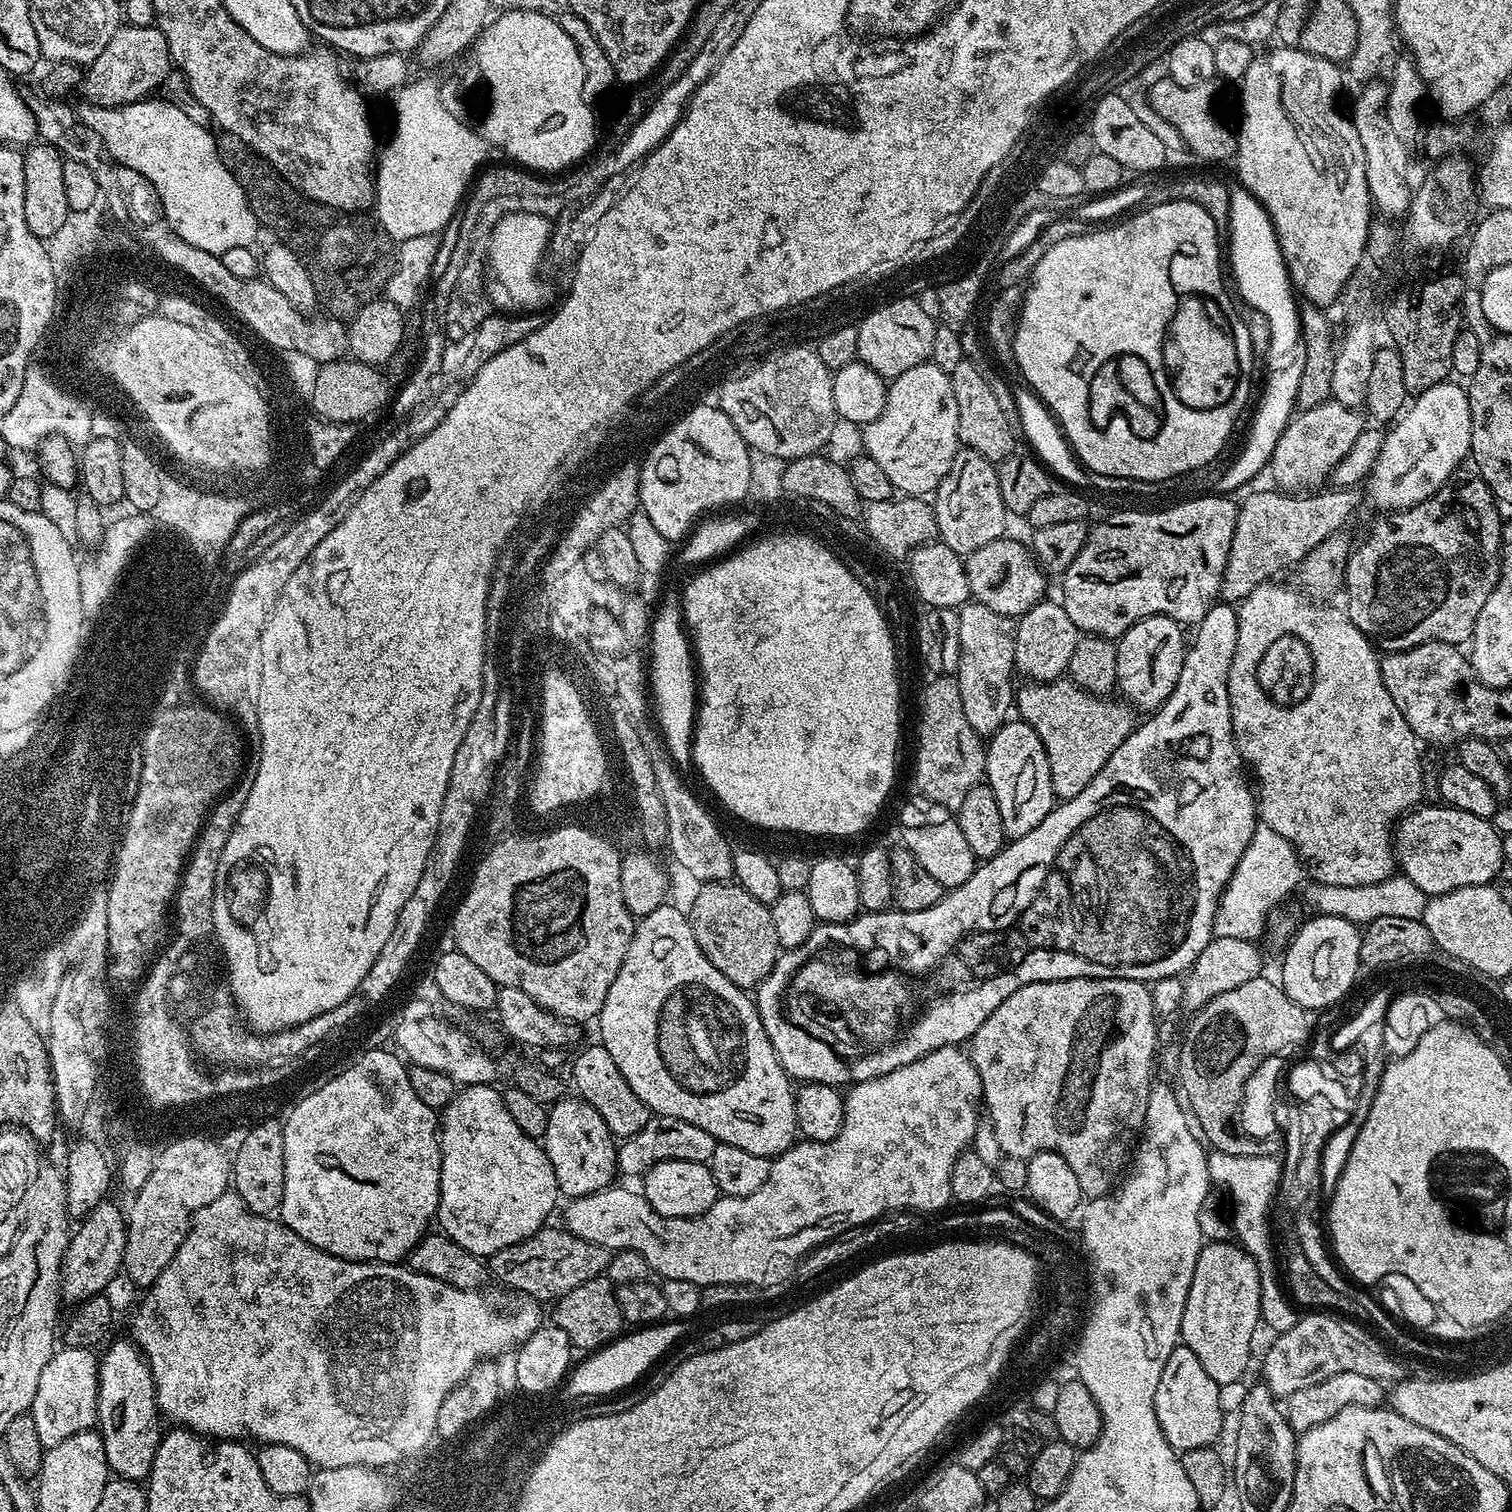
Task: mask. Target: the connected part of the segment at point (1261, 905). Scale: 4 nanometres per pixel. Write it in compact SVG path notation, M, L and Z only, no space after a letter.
M1257 826L1250 838L1250 846L1246 846L1230 882L1220 895L1220 905L1212 927L1213 933L1222 938L1259 941L1265 935L1270 917L1277 911L1275 908L1303 880L1306 880L1306 869L1301 864L1294 846L1290 846L1290 842L1282 838L1282 834L1274 834L1274 830Z

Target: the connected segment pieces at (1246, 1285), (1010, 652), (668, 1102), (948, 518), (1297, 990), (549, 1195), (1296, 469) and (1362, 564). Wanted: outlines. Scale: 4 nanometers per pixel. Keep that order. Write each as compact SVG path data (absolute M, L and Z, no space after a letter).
M1232 1240L1201 1243L1190 1294L1186 1294L1186 1310L1182 1310L1180 1339L1194 1350L1198 1362L1216 1384L1232 1384L1247 1370L1252 1339L1261 1324L1259 1268L1255 1259Z
M975 602L963 604L958 609L958 646L960 647L960 657L958 658L958 670L954 673L958 682L958 690L962 694L962 710L966 710L966 718L970 722L970 726L974 726L974 730L982 738L990 738L1003 724L1008 723L1010 713L1014 708L1014 683L1012 684L1011 676L1014 676L1016 659L1014 658L1014 646L1016 645L1016 620L1006 614L998 614L998 610L990 610L990 606L982 606Z
M665 902L658 906L650 914L639 917L636 920L636 929L630 942L630 950L626 950L626 958L622 962L622 970L618 970L618 978L610 982L610 994L606 994L606 1002L602 1002L602 1010L598 1017L600 1024L599 1043L604 1045L605 1050L610 1053L610 1058L618 1065L618 1070L622 1070L622 1078L630 1082L630 1090L642 1098L642 1102L647 1106L649 1113L657 1116L669 1116L670 1118L682 1118L682 1122L691 1122L693 1126L698 1126L701 1130L706 1130L715 1140L730 1146L739 1146L741 1150L747 1150L750 1154L758 1154L775 1158L781 1156L787 1148L792 1147L798 1140L798 1129L796 1126L796 1097L794 1095L794 1084L784 1067L780 1065L778 1054L762 1026L762 1018L756 1009L755 999L745 989L739 988L698 946L694 938L691 919L684 916L672 905L672 902Z
M961 447L954 454L952 469L942 478L934 493L936 509L936 531L939 543L950 546L950 550L967 558L974 550L990 546L990 542L1001 539L1008 528L1010 513L1002 502L1002 490L998 490L997 465L982 458L978 450Z
M1316 914L1313 920L1297 927L1287 941L1284 961L1280 964L1278 983L1298 1006L1323 1010L1339 1005L1340 999L1352 988L1356 975L1362 972L1360 963L1360 933L1357 925L1341 916Z
M492 1084L461 1087L457 1091L456 1097L448 1103L447 1108L443 1109L439 1125L442 1166L440 1167L440 1205L436 1211L436 1220L438 1225L440 1224L439 1231L443 1235L448 1236L454 1242L458 1242L458 1246L462 1246L462 1250L466 1250L470 1254L481 1258L491 1258L494 1254L498 1254L498 1250L506 1250L506 1246L514 1246L518 1242L536 1235L541 1228L549 1223L548 1215L555 1210L556 1200L561 1199L560 1187L554 1178L554 1166L550 1166L550 1158L545 1154L543 1147L537 1141L531 1140L526 1134L522 1134L522 1130L518 1130L518 1122L514 1122L514 1118L510 1118L499 1087Z
M1331 398L1313 408L1297 411L1289 420L1286 430L1282 430L1278 446L1274 446L1270 461L1271 483L1289 494L1319 489L1323 485L1320 483L1331 477L1335 467L1349 453L1354 440L1365 430L1365 417L1360 417L1360 414L1357 409L1347 408Z
M1473 478L1473 480L1464 480L1461 484L1456 483L1449 482L1445 484L1433 496L1418 502L1414 506L1399 510L1388 510L1377 515L1380 517L1373 522L1368 537L1357 548L1355 545L1351 549L1342 581L1343 587L1348 587L1346 611L1354 622L1354 626L1358 626L1358 630L1362 630L1364 637L1371 640L1381 653L1405 651L1407 648L1413 648L1426 642L1446 642L1457 646L1467 645L1471 641L1478 614L1482 610L1482 606L1486 606L1486 598L1490 598L1494 586L1498 586L1498 578L1500 577L1500 534L1502 531L1502 519L1500 520L1499 512L1501 509L1498 507L1498 501L1492 495L1491 490L1488 489L1485 480Z

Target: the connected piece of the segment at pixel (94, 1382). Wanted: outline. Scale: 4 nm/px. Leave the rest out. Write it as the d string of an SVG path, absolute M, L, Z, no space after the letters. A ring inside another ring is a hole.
M61 1347L53 1352L50 1362L46 1362L38 1377L38 1390L30 1415L34 1420L38 1439L45 1450L66 1442L73 1434L95 1429L98 1424L96 1399L98 1398L98 1356L91 1348Z

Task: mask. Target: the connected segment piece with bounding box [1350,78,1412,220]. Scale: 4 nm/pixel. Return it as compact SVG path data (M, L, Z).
M1372 79L1363 81L1353 90L1352 112L1350 119L1361 139L1362 150L1366 155L1367 188L1370 190L1373 207L1388 220L1403 217L1407 214L1412 184L1408 182L1408 154L1409 147L1400 142L1395 130L1390 127L1385 112L1388 88L1385 81Z

